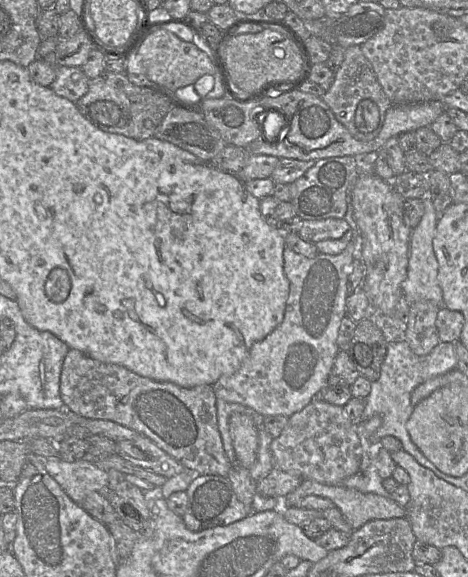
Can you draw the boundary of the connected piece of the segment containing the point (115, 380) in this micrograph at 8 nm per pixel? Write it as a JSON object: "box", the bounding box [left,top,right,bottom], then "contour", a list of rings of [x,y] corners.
{"box":[60,348,233,477],"contour":[[[70,348],[62,365],[60,394],[66,408],[79,416],[110,420],[145,435],[194,474],[228,477],[233,463],[223,449],[212,385],[184,388],[154,381]]]}

